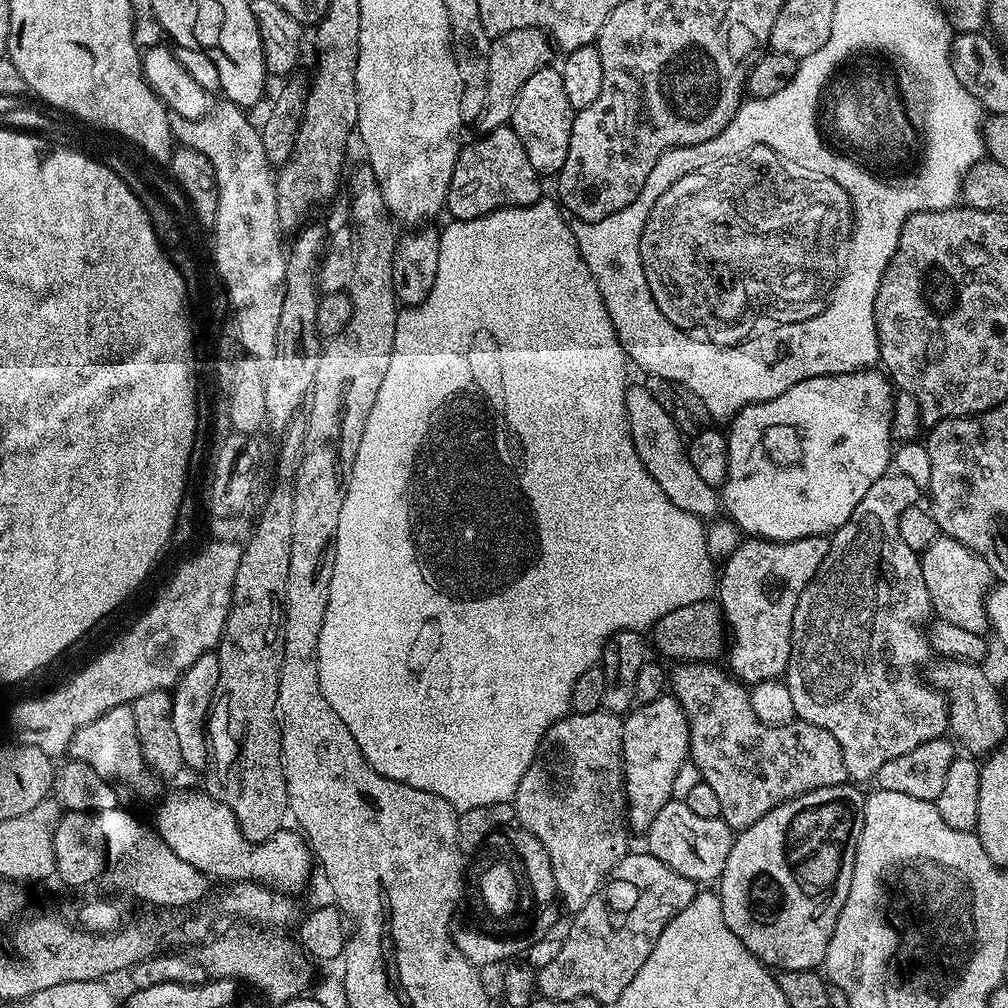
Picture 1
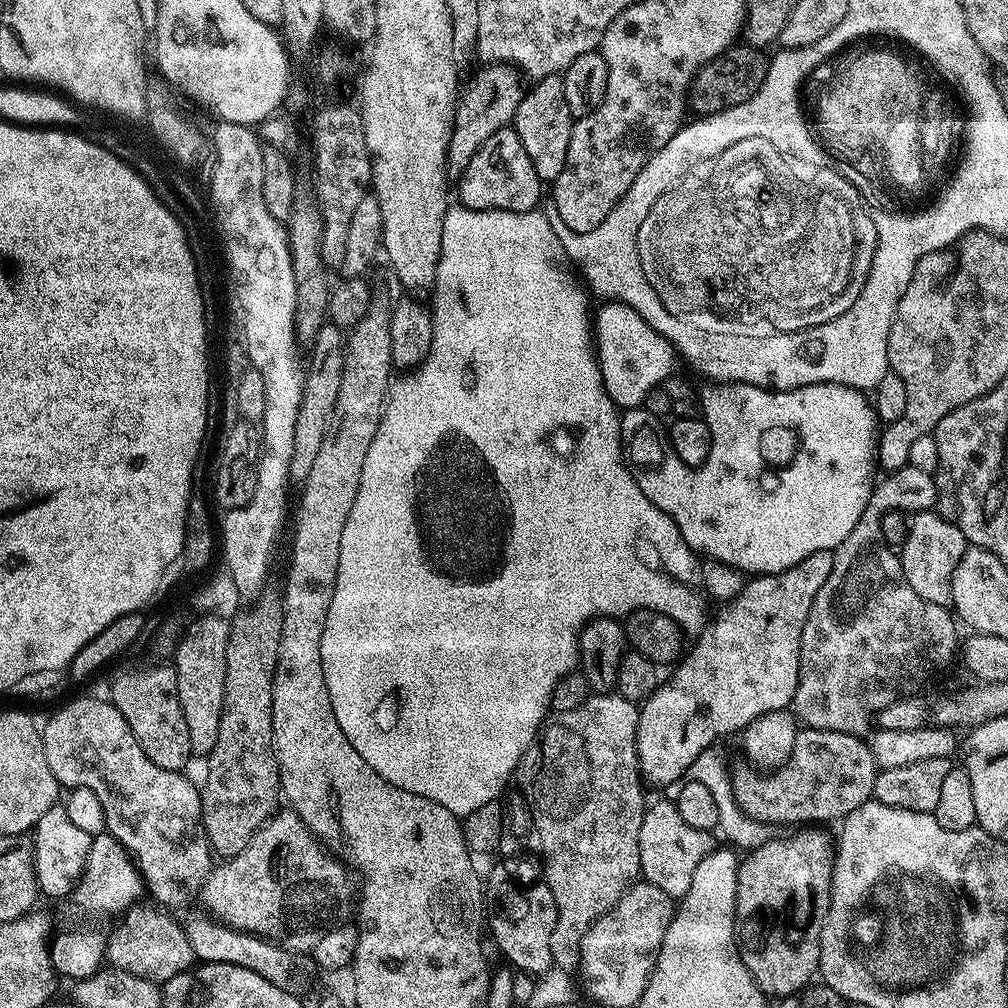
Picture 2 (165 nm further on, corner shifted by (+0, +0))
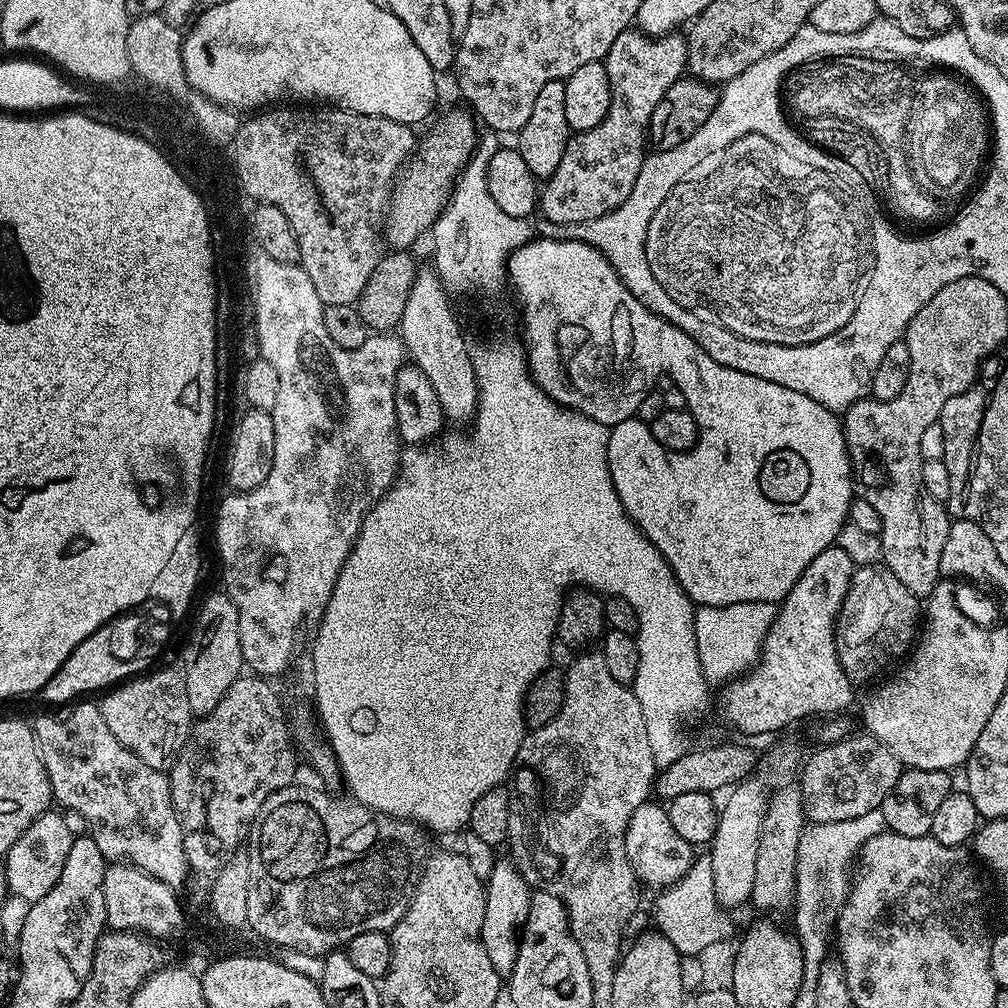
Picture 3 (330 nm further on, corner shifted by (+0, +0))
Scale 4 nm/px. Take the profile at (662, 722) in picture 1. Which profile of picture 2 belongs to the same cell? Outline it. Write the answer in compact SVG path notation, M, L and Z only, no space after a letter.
M818 550L818 554L810 554L810 558L806 558L802 562L798 562L798 566L794 566L785 572L779 572L773 576L756 576L749 579L745 583L744 589L740 596L723 605L724 608L720 613L713 615L709 619L707 628L695 637L692 649L683 653L682 659L671 669L673 670L666 679L656 685L654 694L650 694L650 698L643 701L639 705L640 722L639 722L639 754L640 769L645 781L653 780L656 784L666 784L672 786L676 780L684 778L687 768L691 766L696 758L706 749L713 747L723 736L732 736L743 733L746 726L750 726L750 722L754 722L754 718L758 718L764 714L770 714L776 710L785 710L791 705L796 687L798 686L798 674L800 673L800 647L802 646L802 630L808 621L810 614L810 606L814 602L814 598L818 594L818 590L822 590L822 582L826 582L826 578L830 574L830 570L834 566L834 558L832 552L826 550Z

